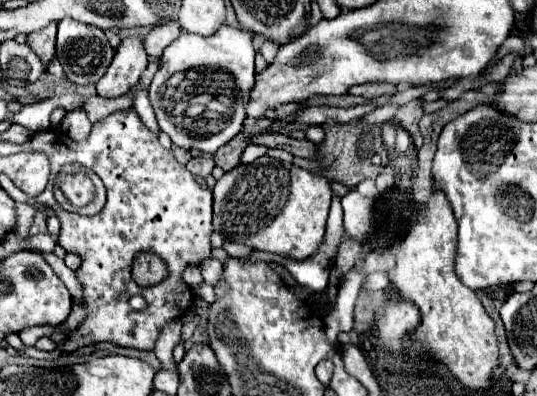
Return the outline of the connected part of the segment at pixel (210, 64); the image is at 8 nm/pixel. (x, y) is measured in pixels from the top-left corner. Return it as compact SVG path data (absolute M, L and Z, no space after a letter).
M221 26L213 36L199 36L199 34L181 34L173 40L159 62L159 70L153 76L149 86L149 100L155 110L157 122L161 132L165 132L175 146L183 150L201 150L207 154L217 152L223 144L235 138L241 132L245 120L245 102L247 90L251 90L255 80L255 50L251 44L251 34L239 28Z

